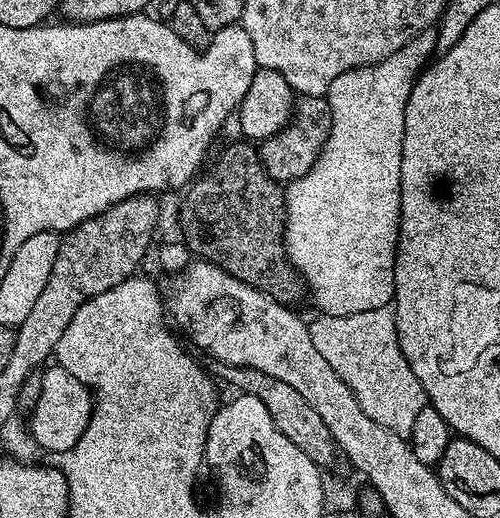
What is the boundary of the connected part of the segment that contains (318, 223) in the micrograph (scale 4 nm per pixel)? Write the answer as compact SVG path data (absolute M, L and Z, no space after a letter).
M427 30L419 34L415 40L408 41L400 50L388 58L375 64L366 64L363 68L353 68L336 82L332 82L328 99L332 106L332 134L328 134L328 142L324 150L316 158L312 170L300 178L285 185L286 194L286 255L290 257L290 265L295 273L310 287L310 296L314 299L317 311L324 316L347 316L348 314L364 314L364 310L385 308L394 298L394 259L398 249L398 211L400 210L400 158L402 157L402 143L404 142L404 114L408 106L408 98L414 89L414 81L422 75L431 59L430 51L436 48L436 36Z

